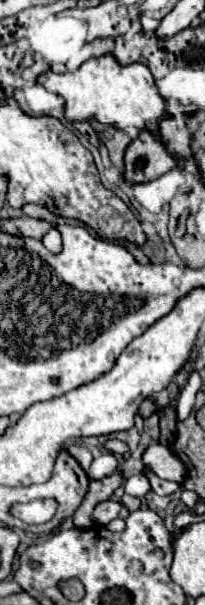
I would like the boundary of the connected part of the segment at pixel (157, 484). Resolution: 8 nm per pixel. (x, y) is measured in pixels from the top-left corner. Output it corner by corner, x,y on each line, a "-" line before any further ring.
145,470
145,476
147,476
153,492
159,494
159,496
169,496
169,494
173,494
173,492
179,490
179,484
169,482
169,480
163,480
163,478
159,478
155,472
151,472
151,470

